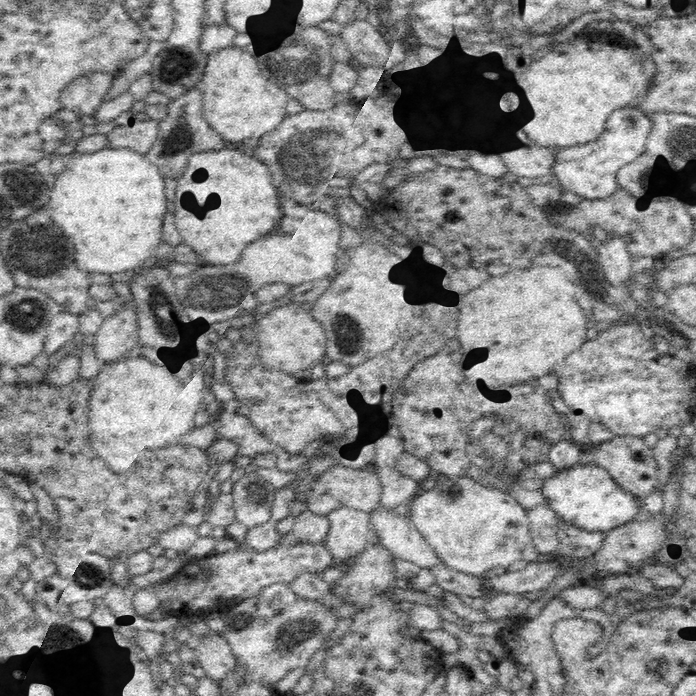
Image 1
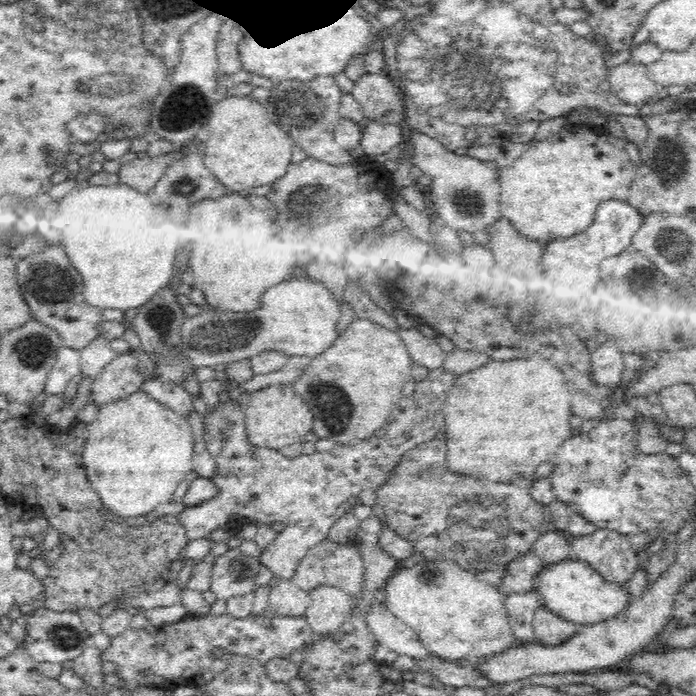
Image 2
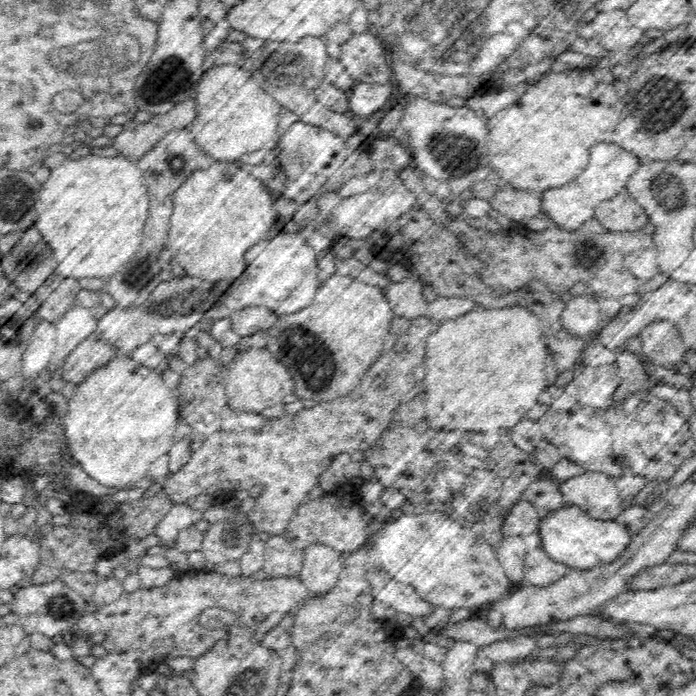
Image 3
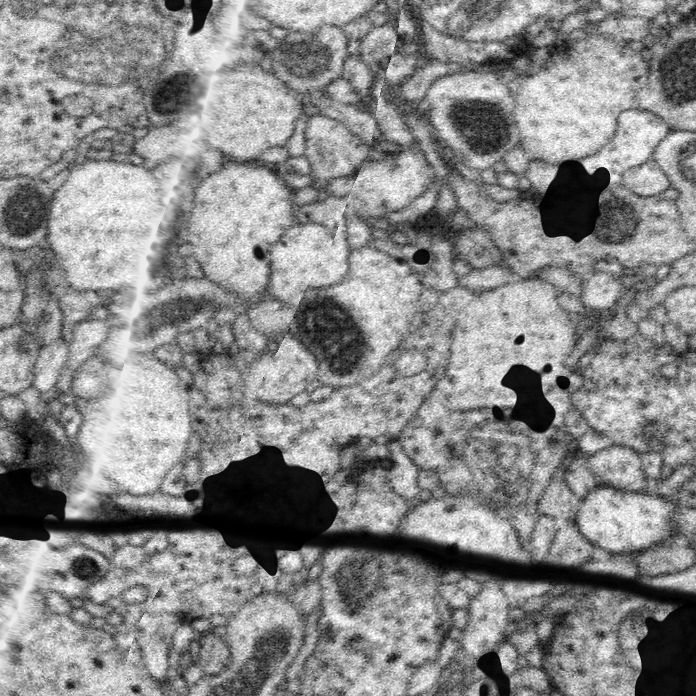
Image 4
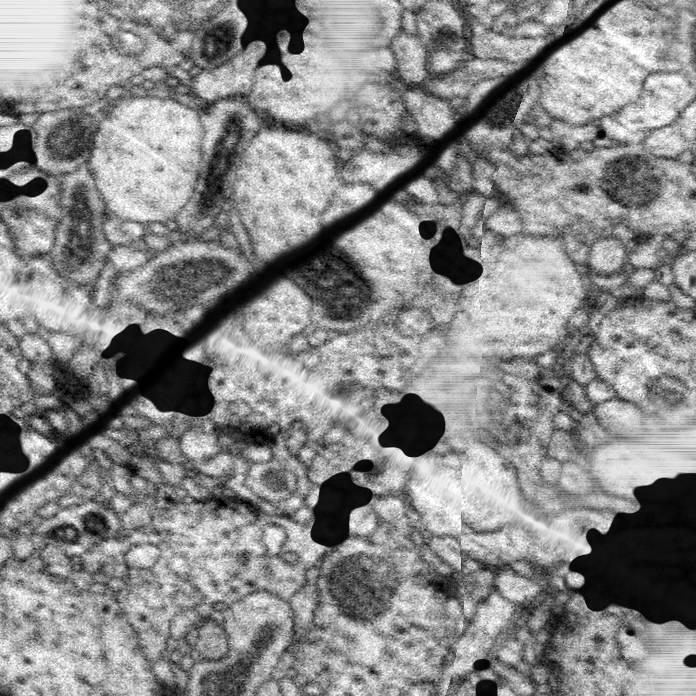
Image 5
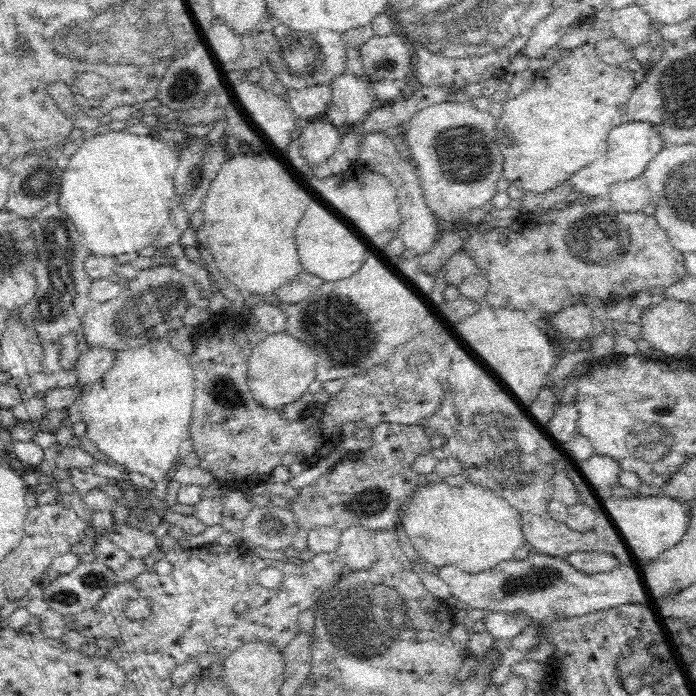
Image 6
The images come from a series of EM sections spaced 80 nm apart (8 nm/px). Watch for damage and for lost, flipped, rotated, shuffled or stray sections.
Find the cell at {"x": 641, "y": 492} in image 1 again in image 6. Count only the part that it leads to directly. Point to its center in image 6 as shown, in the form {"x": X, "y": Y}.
{"x": 599, "y": 472}

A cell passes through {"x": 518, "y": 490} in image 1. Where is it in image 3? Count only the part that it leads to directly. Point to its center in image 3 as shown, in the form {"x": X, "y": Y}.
{"x": 523, "y": 520}

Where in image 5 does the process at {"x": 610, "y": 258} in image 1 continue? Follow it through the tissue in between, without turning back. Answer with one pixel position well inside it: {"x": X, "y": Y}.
{"x": 607, "y": 256}

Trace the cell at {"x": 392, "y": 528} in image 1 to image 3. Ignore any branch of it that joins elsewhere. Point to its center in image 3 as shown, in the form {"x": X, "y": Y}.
{"x": 402, "y": 597}

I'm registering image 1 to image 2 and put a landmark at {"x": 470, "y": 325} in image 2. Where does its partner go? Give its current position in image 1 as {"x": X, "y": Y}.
{"x": 474, "y": 241}

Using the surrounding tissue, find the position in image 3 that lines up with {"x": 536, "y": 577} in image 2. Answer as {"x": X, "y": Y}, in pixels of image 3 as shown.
{"x": 526, "y": 523}

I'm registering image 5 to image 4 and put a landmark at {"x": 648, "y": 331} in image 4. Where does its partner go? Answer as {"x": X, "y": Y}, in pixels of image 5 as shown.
{"x": 658, "y": 292}

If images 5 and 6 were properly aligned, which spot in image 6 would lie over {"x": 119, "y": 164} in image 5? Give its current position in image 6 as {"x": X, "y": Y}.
{"x": 91, "y": 201}

